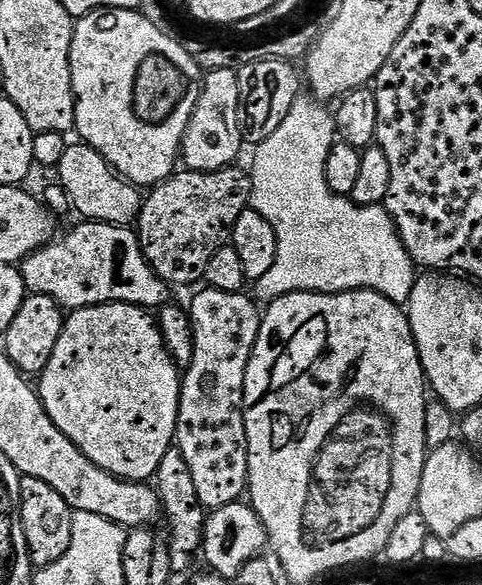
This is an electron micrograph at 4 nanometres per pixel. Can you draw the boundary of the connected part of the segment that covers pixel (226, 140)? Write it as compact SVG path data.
M217 69L206 73L202 82L200 99L188 131L184 131L181 160L186 161L185 168L196 173L207 173L217 169L233 166L238 152L244 146L242 128L240 127L240 79L238 69Z

